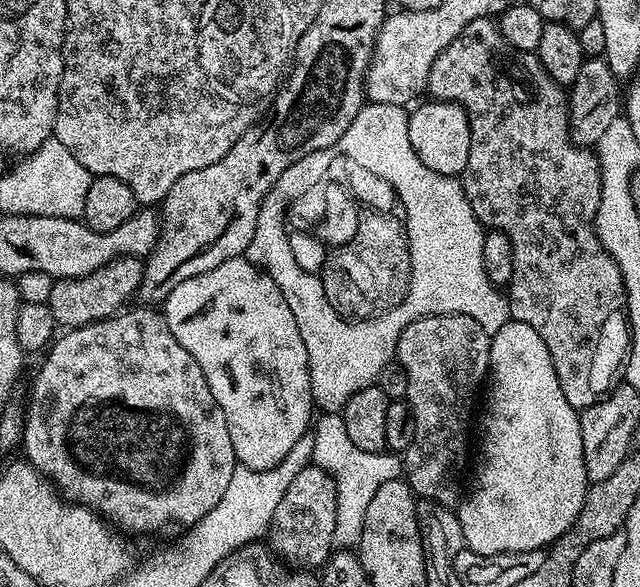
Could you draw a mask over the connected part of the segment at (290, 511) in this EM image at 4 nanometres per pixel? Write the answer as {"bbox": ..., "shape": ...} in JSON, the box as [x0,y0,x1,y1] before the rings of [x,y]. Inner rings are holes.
{"bbox":[270,466,337,570],"shape":[[[309,466],[295,476],[282,502],[278,502],[278,510],[274,510],[270,529],[270,547],[281,561],[300,570],[323,569],[334,551],[337,498],[336,479],[326,470]]]}

